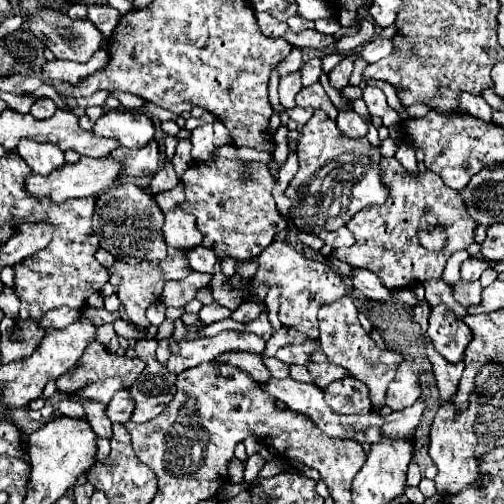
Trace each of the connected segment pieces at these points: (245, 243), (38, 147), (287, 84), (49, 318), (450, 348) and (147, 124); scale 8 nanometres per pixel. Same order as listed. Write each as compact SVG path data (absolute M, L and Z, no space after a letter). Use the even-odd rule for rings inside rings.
M211 156L203 162L193 162L181 176L181 182L185 188L185 200L179 206L195 216L197 228L203 234L203 246L211 248L219 258L231 256L235 260L247 260L259 256L263 248L271 244L273 236L285 230L287 226L285 218L279 216L275 200L271 196L275 176L271 174L271 168L265 162L237 162L221 156Z
M23 138L17 146L17 154L29 164L29 168L35 174L51 174L55 168L65 164L65 156L59 148L55 148L53 144L39 144L33 140Z
M289 74L279 82L279 102L283 108L295 108L295 96L301 90L301 74Z
M57 308L57 310L47 312L47 314L41 318L41 326L43 326L43 328L49 328L49 326L53 326L53 328L63 328L63 326L69 326L69 324L77 322L79 316L81 316L81 314L79 314L77 310L73 310L73 308Z
M439 304L429 314L429 328L427 336L431 338L435 350L447 360L447 362L459 362L463 358L463 352L467 344L471 342L471 328L457 320L445 304Z
M111 110L95 122L93 134L115 138L125 148L143 148L149 140L153 140L155 124L139 110Z

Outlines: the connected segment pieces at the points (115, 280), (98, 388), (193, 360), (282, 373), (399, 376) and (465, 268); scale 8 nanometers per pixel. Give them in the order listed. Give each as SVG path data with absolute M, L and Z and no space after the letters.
M169 248L169 254L167 254L165 260L153 260L153 262L143 260L143 262L137 264L137 266L129 266L129 264L125 264L125 262L115 262L115 264L111 266L111 270L109 270L109 282L119 288L117 296L119 296L121 304L123 304L123 308L125 308L127 318L129 318L135 326L147 328L149 322L147 322L147 318L145 318L145 310L147 310L153 302L159 300L165 282L169 282L169 280L183 280L183 278L187 278L189 274L191 274L191 268L189 268L189 264L187 264L185 254L183 254L181 250Z
M107 378L107 380L99 380L87 388L81 390L83 398L97 398L101 402L111 402L111 396L123 388L123 382L119 378Z
M225 330L213 338L199 338L191 342L183 342L173 336L159 342L157 360L163 366L171 368L171 372L179 374L181 370L187 370L201 362L211 362L219 354L231 352L231 350L263 354L265 340L261 336L255 336L249 332L235 332L235 330Z
M263 356L263 364L267 364L267 370L271 372L273 378L289 378L289 366L283 364L281 360L277 360L277 358L269 358L269 356Z
M403 360L397 368L395 378L391 380L385 396L385 404L391 410L403 410L417 402L421 388L419 388L419 374L421 364L417 360Z
M467 258L463 264L461 264L461 278L463 280L479 280L479 276L483 274L483 270L487 268L489 264L483 260L483 258Z

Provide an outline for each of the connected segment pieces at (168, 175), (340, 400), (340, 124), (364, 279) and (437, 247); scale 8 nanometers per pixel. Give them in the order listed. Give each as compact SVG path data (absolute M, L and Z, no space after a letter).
M165 162L165 166L161 168L161 172L157 172L151 180L151 186L149 186L149 192L155 194L155 192L163 192L163 190L171 190L173 186L177 186L177 174L173 170L173 164L171 162Z
M353 376L335 380L325 388L325 402L339 414L367 414L371 412L371 398L367 386Z
M347 110L347 112L339 112L337 116L337 128L349 136L349 138L361 138L367 134L369 130L369 124L363 116L359 116L357 112L353 110Z
M353 268L349 278L351 278L353 286L371 300L389 300L389 296L391 296L391 292L381 284L379 278L373 276L373 272L367 272L363 268L357 268L357 270Z
M443 226L431 228L431 230L419 230L419 244L423 244L423 248L433 250L433 252L441 252L447 246L447 234Z

